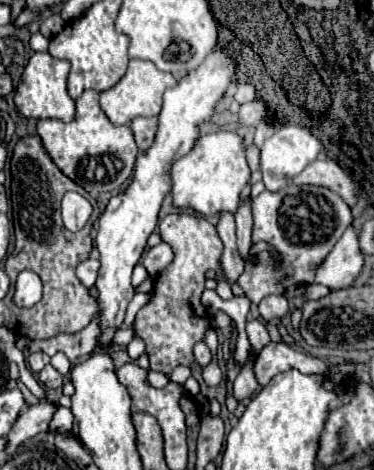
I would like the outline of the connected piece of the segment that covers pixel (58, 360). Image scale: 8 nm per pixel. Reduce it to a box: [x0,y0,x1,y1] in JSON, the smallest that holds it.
[50,352,72,376]

